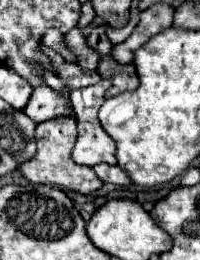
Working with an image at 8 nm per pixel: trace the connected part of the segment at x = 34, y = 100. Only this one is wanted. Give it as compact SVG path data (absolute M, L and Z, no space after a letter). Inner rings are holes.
M42 84L32 92L32 98L30 98L28 106L24 108L24 114L30 116L36 124L40 124L44 120L68 114L68 108L66 108L66 100L62 94L58 94L56 90L50 90L48 86Z

